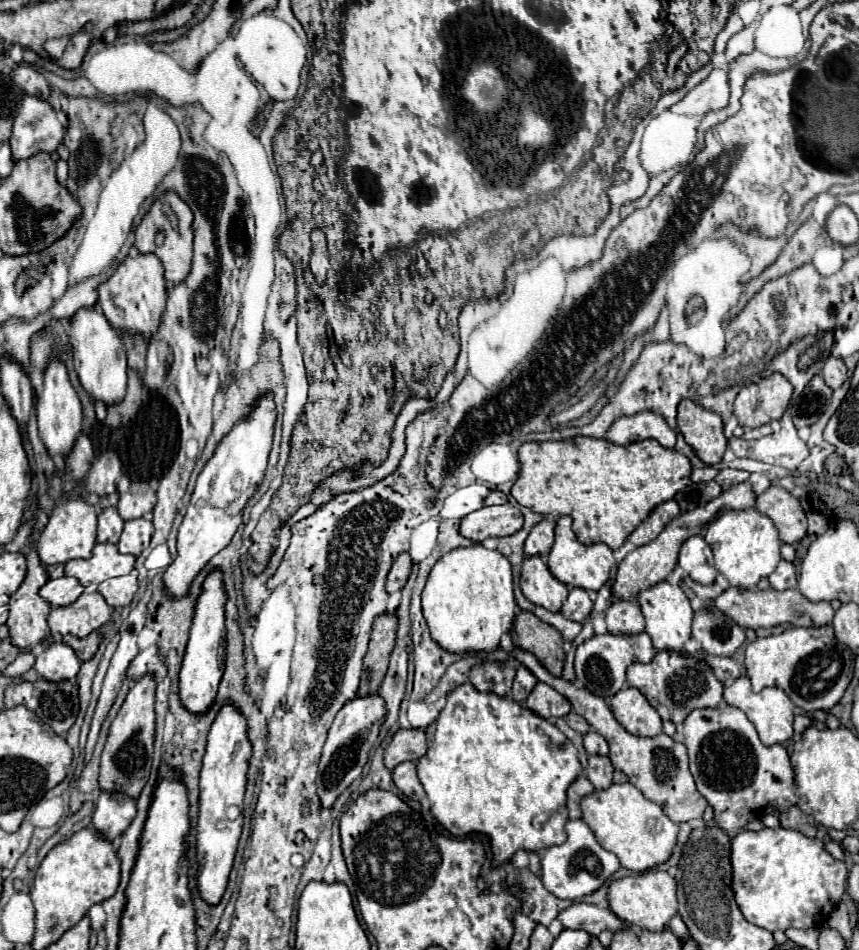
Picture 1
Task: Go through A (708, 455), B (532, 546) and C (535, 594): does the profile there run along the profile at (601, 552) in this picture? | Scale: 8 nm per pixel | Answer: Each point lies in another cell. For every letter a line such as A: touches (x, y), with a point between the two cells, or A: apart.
A: apart
B: touches (554, 538)
C: touches (555, 576)

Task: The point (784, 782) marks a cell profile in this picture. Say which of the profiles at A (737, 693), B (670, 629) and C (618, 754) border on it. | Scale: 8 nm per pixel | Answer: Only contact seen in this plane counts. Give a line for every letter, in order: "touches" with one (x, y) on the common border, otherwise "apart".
A: touches (753, 725)
B: apart
C: touches (692, 775)

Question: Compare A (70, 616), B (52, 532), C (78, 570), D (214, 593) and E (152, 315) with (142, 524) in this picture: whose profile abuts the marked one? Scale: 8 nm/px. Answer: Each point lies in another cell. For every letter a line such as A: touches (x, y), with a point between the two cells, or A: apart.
A: apart
B: apart
C: touches (124, 553)
D: apart
E: apart

